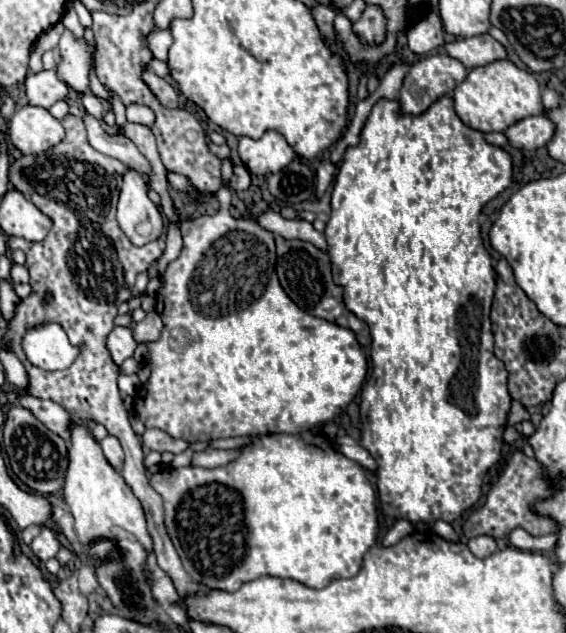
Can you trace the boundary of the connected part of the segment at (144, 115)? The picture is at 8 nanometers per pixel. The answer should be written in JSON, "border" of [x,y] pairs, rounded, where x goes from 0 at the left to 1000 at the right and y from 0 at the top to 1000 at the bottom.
{"border":[[[233,164],[223,169],[223,188],[233,194],[258,197],[258,201],[272,197],[272,179],[258,166]]]}

